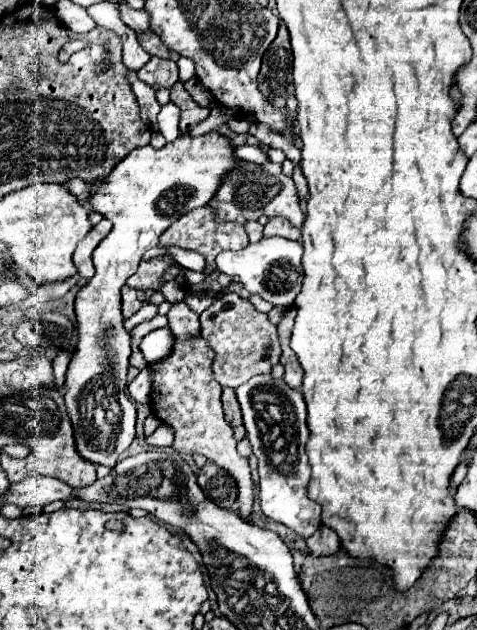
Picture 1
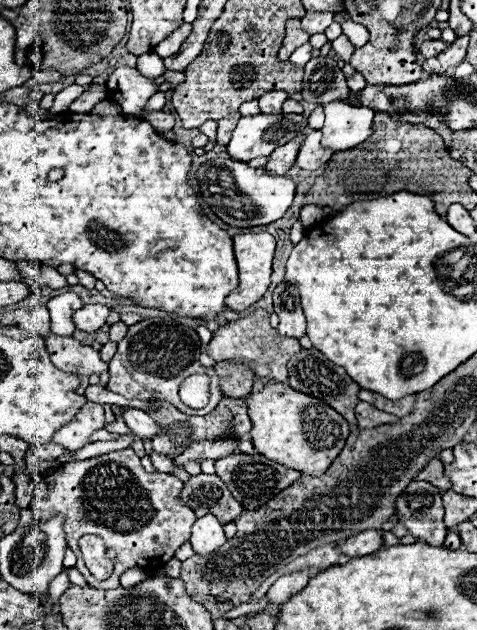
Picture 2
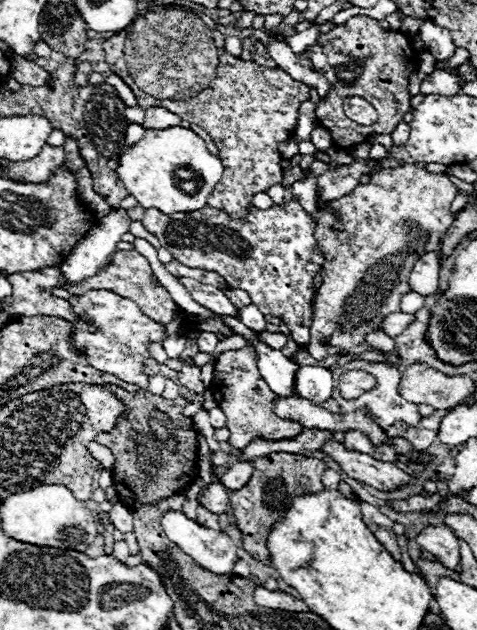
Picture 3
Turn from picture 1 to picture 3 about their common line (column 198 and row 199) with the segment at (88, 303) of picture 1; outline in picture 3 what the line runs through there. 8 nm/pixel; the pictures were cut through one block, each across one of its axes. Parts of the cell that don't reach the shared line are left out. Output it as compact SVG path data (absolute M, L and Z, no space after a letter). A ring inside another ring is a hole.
M170 126L164 130L146 130L142 140L132 144L120 154L118 160L118 178L126 186L128 194L138 200L144 208L158 208L160 212L194 212L206 206L206 200L222 178L222 162L218 156L210 154L204 140L198 138L192 130L182 126ZM184 168L192 174L190 180L196 182L196 192L188 194L178 186L176 170Z

